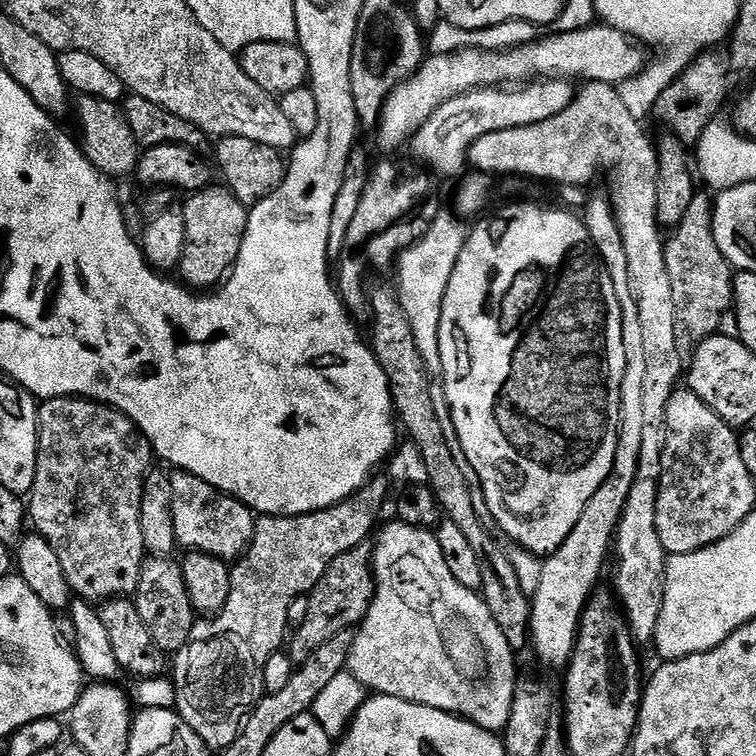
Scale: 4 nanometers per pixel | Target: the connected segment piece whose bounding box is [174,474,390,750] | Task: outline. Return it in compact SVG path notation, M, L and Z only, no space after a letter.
M373 475L367 484L363 484L353 496L330 506L321 512L311 512L301 516L266 516L261 515L256 521L256 529L247 550L239 560L231 565L232 581L230 594L219 615L211 618L200 618L192 627L190 638L182 651L175 653L176 660L176 704L175 711L202 738L207 748L223 750L238 738L238 730L252 707L266 695L264 690L264 671L266 662L275 652L281 651L283 642L290 632L287 611L290 604L314 590L322 574L338 558L338 554L346 554L346 550L354 550L354 546L365 543L377 531L381 523L380 511L384 502L389 501L387 475Z

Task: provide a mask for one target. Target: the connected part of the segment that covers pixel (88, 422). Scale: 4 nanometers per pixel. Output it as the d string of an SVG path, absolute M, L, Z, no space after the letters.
M63 396L53 400L43 401L38 411L38 458L36 459L36 477L30 493L30 520L36 523L35 531L45 536L54 546L54 554L62 561L62 571L66 573L66 582L70 582L73 593L79 599L89 602L105 602L115 600L117 597L131 597L139 586L141 565L146 560L144 543L142 542L142 522L140 511L142 510L142 486L144 477L148 475L154 464L154 453L148 444L148 440L136 429L136 424L130 418L126 418L116 408L110 408L106 404L98 404L95 400L85 400L79 396Z

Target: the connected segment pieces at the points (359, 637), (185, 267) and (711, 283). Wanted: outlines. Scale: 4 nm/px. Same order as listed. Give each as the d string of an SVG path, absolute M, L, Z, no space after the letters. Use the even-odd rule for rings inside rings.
M399 522L391 523L388 525L385 523L379 529L374 540L372 575L376 578L376 596L372 599L372 605L366 618L355 629L348 655L347 671L352 672L354 678L358 678L358 682L362 682L365 689L371 690L373 693L402 698L406 702L437 708L443 712L450 712L454 716L461 716L463 720L469 720L471 724L477 724L478 727L485 728L487 732L503 733L510 720L511 706L514 703L518 683L518 675L516 676L517 653L510 646L510 642L506 642L506 634L502 634L498 622L494 622L494 614L490 614L483 595L480 592L466 590L466 586L462 586L462 582L458 582L455 580L454 574L450 574L449 568L446 567L446 561L442 559L442 549L438 547L435 531L427 528L415 528Z
M220 182L191 193L185 200L188 201L182 204L182 211L186 218L186 246L182 246L178 276L189 289L212 290L228 279L238 262L250 208L238 202L232 191Z
M697 194L686 210L686 218L671 229L664 242L666 270L670 270L670 286L674 290L676 311L676 345L681 356L688 358L706 338L721 331L724 315L729 315L732 303L732 278L734 269L728 259L718 250L712 229L711 199ZM672 236L672 237L671 237Z

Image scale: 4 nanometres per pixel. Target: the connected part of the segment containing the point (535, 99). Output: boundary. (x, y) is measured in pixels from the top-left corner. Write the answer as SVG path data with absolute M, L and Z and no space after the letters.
M534 80L523 86L476 88L473 92L450 98L450 102L438 106L431 118L414 133L410 148L416 151L416 156L422 163L433 168L431 171L437 177L459 177L468 164L470 146L474 146L474 142L482 138L482 134L494 134L494 130L546 122L562 114L562 110L570 106L573 95L573 85L566 80Z

